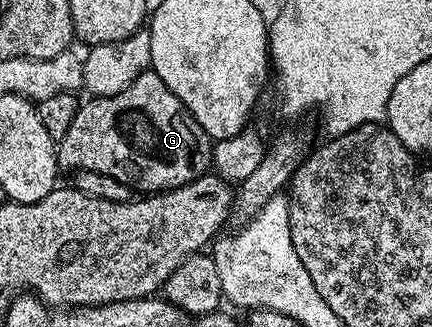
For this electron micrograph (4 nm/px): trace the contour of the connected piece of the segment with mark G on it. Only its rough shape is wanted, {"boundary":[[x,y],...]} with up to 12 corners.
{"boundary":[[153,70],[90,98],[58,167],[142,194],[207,175],[210,136]]}

